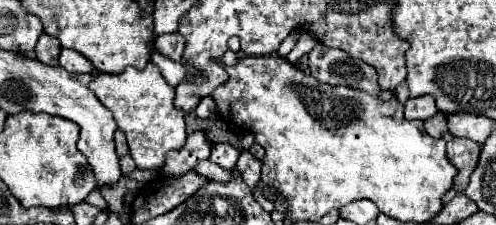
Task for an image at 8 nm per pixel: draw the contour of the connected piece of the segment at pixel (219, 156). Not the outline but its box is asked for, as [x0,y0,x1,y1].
[209,144,239,170]

